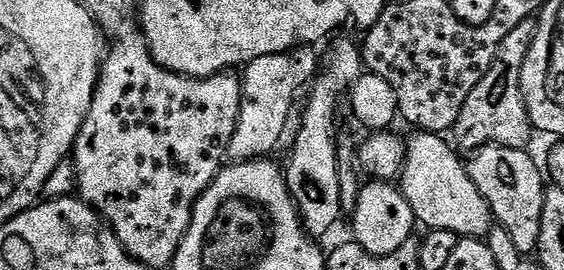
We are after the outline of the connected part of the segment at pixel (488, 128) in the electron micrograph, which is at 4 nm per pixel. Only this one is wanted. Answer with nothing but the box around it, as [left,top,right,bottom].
[454,18,536,152]

